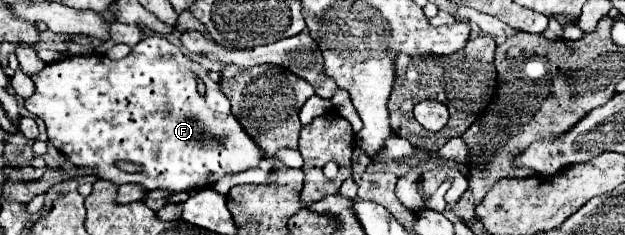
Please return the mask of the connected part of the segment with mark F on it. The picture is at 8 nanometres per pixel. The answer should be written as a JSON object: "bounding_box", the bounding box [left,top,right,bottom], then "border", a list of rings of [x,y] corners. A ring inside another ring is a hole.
{"bounding_box":[24,35,264,195],"border":[[[162,35],[140,39],[124,59],[114,61],[96,53],[64,57],[56,63],[48,63],[40,73],[30,77],[36,91],[26,99],[24,107],[46,123],[48,139],[60,153],[78,169],[92,171],[98,179],[116,185],[138,183],[146,191],[164,189],[170,195],[180,195],[190,187],[212,187],[228,175],[258,167],[264,159],[264,149],[248,137],[246,129],[232,115],[230,101],[220,85],[208,77],[208,71],[200,63]],[[116,161],[128,161],[140,171],[120,171],[114,165]]]}

